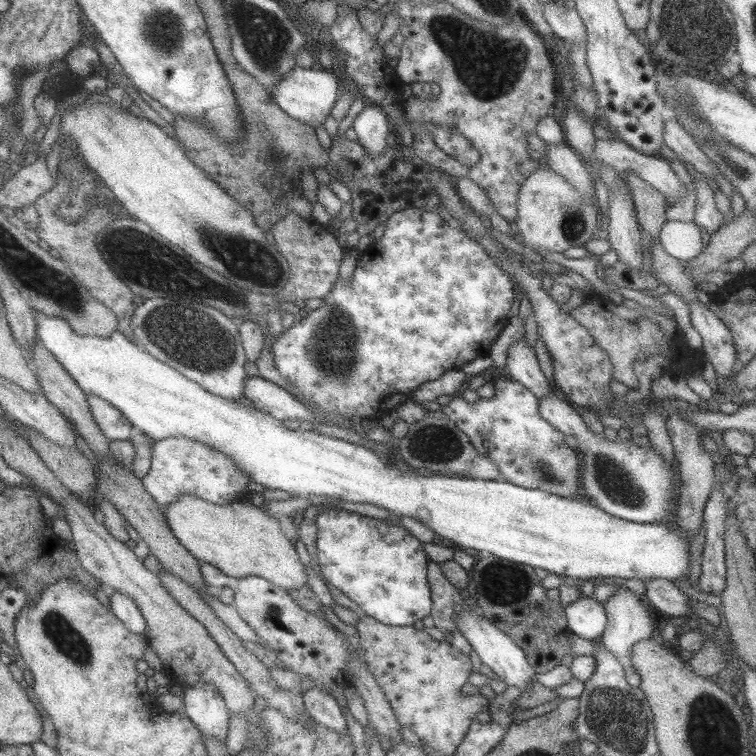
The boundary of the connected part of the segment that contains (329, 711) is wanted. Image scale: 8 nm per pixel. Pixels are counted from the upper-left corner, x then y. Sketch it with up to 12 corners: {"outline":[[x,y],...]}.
{"outline":[[316,687],[301,693],[303,709],[315,722],[347,734],[340,700]]}

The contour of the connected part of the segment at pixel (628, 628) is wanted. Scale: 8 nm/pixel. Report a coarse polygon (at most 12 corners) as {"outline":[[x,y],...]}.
{"outline":[[615,587],[602,603],[600,637],[621,667],[632,647],[654,634],[650,607],[631,590]]}

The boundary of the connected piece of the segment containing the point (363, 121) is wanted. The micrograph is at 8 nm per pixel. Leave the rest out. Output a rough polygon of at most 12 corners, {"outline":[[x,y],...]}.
{"outline":[[365,104],[351,126],[374,158],[391,128],[379,107]]}

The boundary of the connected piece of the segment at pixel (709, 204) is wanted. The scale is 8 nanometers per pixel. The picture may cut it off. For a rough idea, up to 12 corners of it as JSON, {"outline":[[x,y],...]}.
{"outline":[[703,179],[695,180],[694,223],[708,235],[719,230],[723,215]]}

